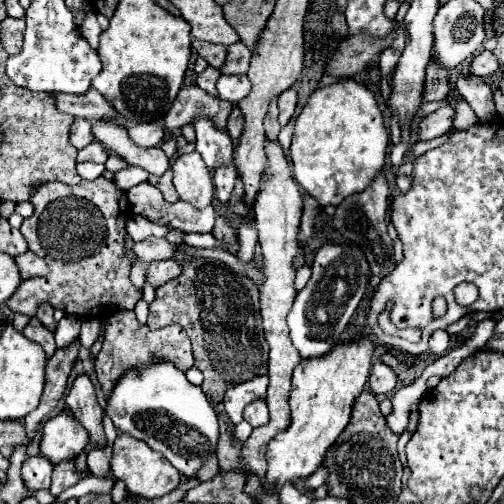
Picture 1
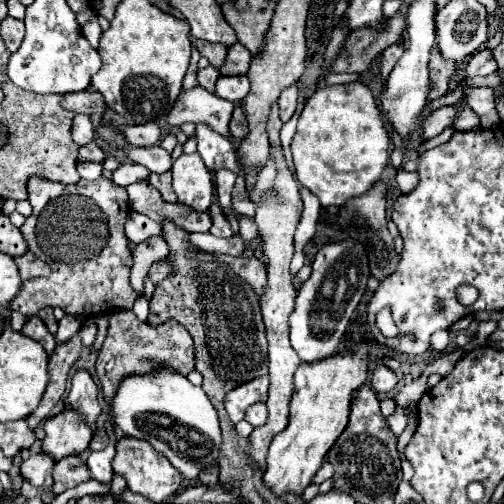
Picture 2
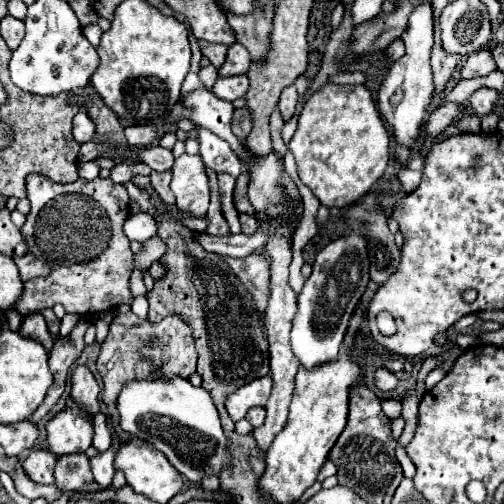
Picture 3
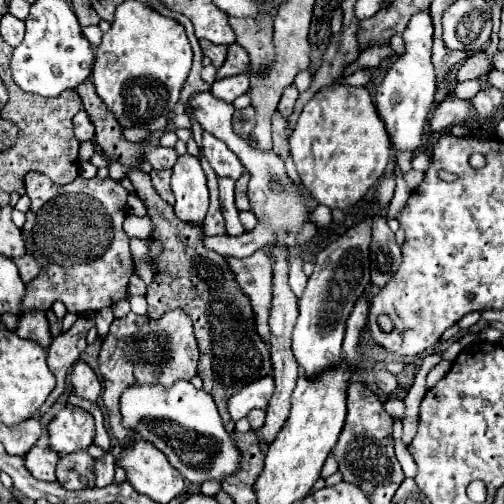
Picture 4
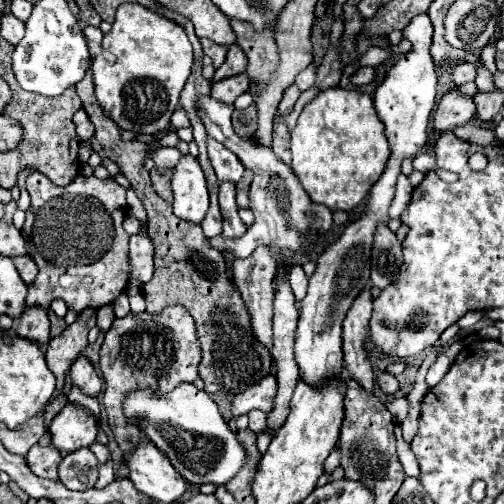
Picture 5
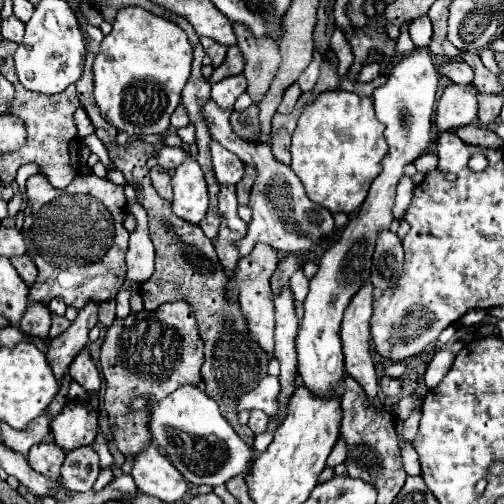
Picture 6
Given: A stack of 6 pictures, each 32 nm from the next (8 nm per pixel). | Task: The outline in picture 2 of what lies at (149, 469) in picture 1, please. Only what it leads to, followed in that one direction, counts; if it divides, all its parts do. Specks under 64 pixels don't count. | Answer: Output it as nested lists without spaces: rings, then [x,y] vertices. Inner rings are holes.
[[[124,436],[118,440],[112,468],[116,474],[122,474],[126,478],[128,488],[132,492],[142,494],[142,496],[150,498],[152,502],[164,502],[182,488],[182,476],[180,476],[180,472],[176,472],[176,468],[172,468],[168,458],[164,454],[156,452],[148,442],[138,440],[138,438]]]

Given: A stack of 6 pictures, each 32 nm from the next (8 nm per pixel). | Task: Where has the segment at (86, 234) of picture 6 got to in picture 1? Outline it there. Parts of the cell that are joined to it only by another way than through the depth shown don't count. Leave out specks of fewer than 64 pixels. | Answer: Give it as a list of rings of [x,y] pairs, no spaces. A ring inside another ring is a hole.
[[[104,176],[76,186],[62,182],[36,184],[32,198],[34,214],[24,220],[20,232],[28,240],[28,248],[46,260],[50,274],[46,278],[22,280],[16,296],[8,300],[12,312],[36,312],[38,306],[48,302],[54,308],[72,316],[102,316],[114,310],[134,310],[142,292],[130,284],[132,262],[126,256],[124,224],[130,216],[128,196],[112,180]],[[64,214],[64,220],[60,220]],[[54,222],[60,226],[58,236],[50,230]],[[64,222],[64,224],[62,224]]]

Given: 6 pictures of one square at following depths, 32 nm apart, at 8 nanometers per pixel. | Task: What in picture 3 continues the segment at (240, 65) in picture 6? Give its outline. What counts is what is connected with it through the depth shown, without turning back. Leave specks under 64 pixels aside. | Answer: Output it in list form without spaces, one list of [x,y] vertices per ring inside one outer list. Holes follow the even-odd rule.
[[[232,44],[228,48],[228,56],[224,66],[218,70],[218,76],[236,76],[236,74],[246,74],[250,68],[250,56],[248,50],[242,48],[242,44]]]

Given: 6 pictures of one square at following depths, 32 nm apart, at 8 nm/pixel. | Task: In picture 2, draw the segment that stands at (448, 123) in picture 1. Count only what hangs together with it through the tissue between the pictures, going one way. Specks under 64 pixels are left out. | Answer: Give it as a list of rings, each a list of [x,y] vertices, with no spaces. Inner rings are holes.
[[[442,106],[438,110],[434,110],[424,122],[422,122],[422,130],[424,130],[424,138],[434,138],[438,136],[446,126],[452,126],[454,120],[458,116],[456,106]]]

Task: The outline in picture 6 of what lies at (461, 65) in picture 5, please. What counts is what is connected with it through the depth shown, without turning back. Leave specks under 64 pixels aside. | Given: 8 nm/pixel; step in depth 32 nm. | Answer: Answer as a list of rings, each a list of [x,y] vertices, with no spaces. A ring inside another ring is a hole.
[[[444,58],[444,60],[440,60],[438,72],[448,76],[454,84],[470,84],[474,80],[472,68],[462,58]]]

